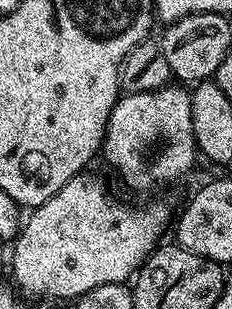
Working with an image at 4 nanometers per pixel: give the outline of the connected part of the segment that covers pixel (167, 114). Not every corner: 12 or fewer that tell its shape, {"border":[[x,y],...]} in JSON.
{"border":[[183,85],[124,94],[102,158],[132,190],[198,159]]}

